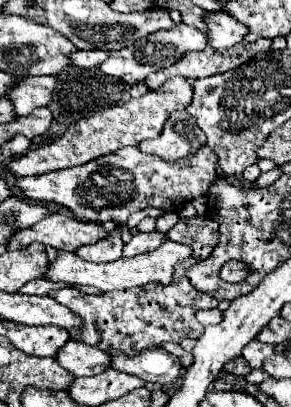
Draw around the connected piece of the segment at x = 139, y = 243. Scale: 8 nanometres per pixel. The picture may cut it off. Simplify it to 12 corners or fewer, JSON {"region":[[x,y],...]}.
{"region":[[160,232],[134,234],[124,244],[124,256],[132,258],[156,250],[166,240]]}

